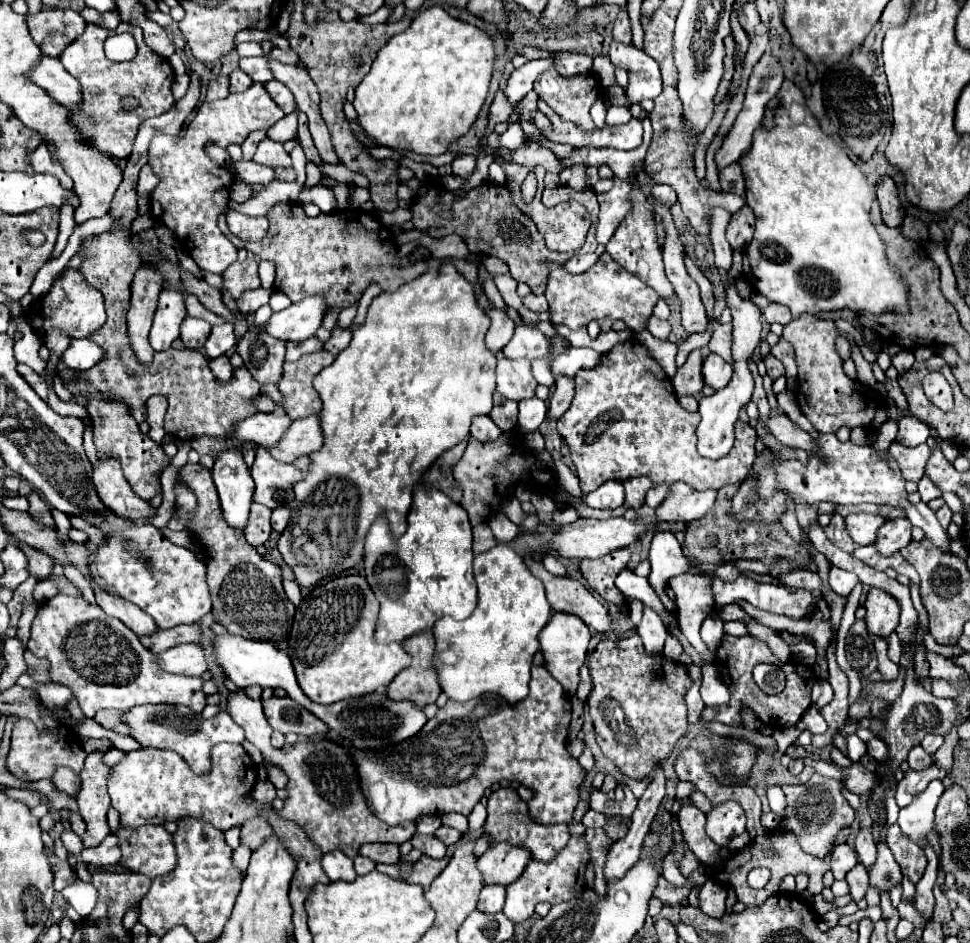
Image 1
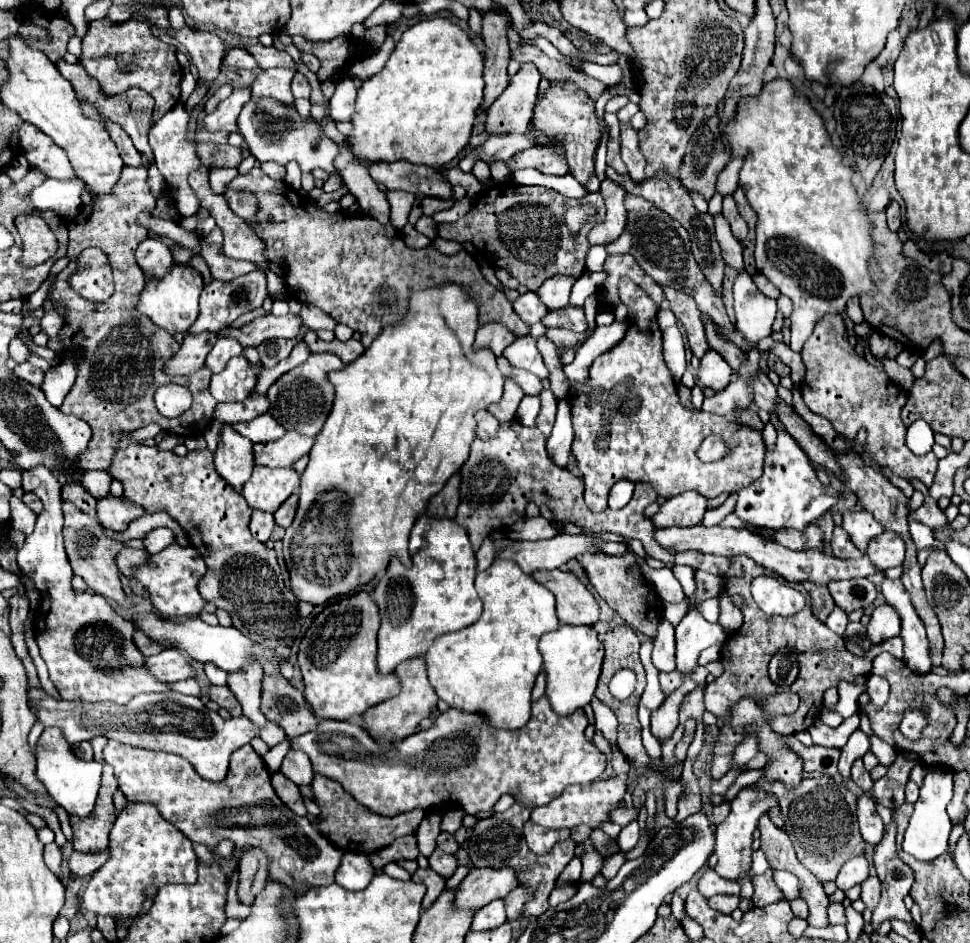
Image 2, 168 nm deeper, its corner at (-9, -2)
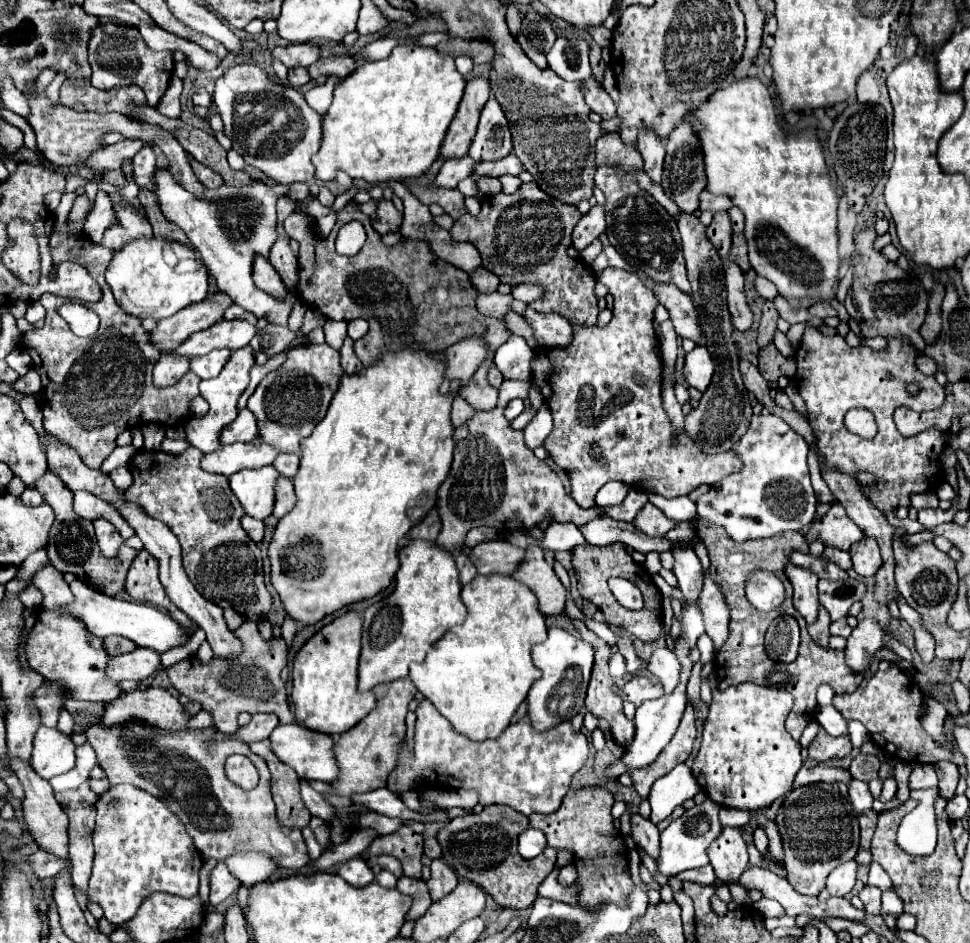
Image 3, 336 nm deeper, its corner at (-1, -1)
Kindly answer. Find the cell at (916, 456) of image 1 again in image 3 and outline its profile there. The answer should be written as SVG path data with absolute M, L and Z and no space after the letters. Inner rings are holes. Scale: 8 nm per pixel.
M812 324L806 326L800 348L796 352L796 366L798 366L796 386L798 386L798 392L804 398L806 408L810 412L808 422L810 422L812 430L816 432L818 448L824 454L826 464L840 468L840 472L848 472L848 474L854 474L856 470L874 472L878 478L878 486L876 486L876 490L864 488L864 492L870 498L870 502L882 512L894 510L898 506L910 506L910 494L932 490L938 482L940 454L946 448L946 442L942 440L942 432L938 428L932 428L928 432L920 432L920 434L928 434L928 438L920 438L920 434L916 434L912 438L904 438L892 420L892 412L896 406L904 404L904 406L912 408L912 404L918 404L918 410L934 410L944 402L944 388L934 380L934 376L924 376L916 368L914 358L916 358L916 350L904 338L890 338L888 348L884 352L876 352L868 346L850 348L842 336L838 336L838 334L836 336L824 336ZM908 384L916 384L920 388L918 394L910 394ZM852 408L866 408L874 414L874 418L878 422L878 434L872 440L864 440L864 438L846 430L844 414Z

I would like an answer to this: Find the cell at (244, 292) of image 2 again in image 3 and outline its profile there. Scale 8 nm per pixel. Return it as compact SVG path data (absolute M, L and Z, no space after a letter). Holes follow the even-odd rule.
M212 292L202 302L190 304L174 316L160 320L152 330L152 342L160 350L172 350L176 344L182 344L182 340L188 340L188 336L194 332L206 330L216 324L222 318L224 310L232 304L234 302L226 292Z

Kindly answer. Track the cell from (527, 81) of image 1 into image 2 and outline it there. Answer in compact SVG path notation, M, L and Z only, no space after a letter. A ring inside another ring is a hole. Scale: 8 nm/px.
M522 63L510 85L486 113L486 133L524 133L532 119L532 105L538 93L538 69L534 63Z

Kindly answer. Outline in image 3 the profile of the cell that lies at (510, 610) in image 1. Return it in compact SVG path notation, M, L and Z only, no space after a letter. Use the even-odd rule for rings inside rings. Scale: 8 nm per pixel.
M478 574L464 586L462 602L468 606L466 620L432 644L424 662L412 664L408 676L456 732L482 742L508 728L516 708L540 676L530 648L546 640L546 624L534 592L512 576Z

